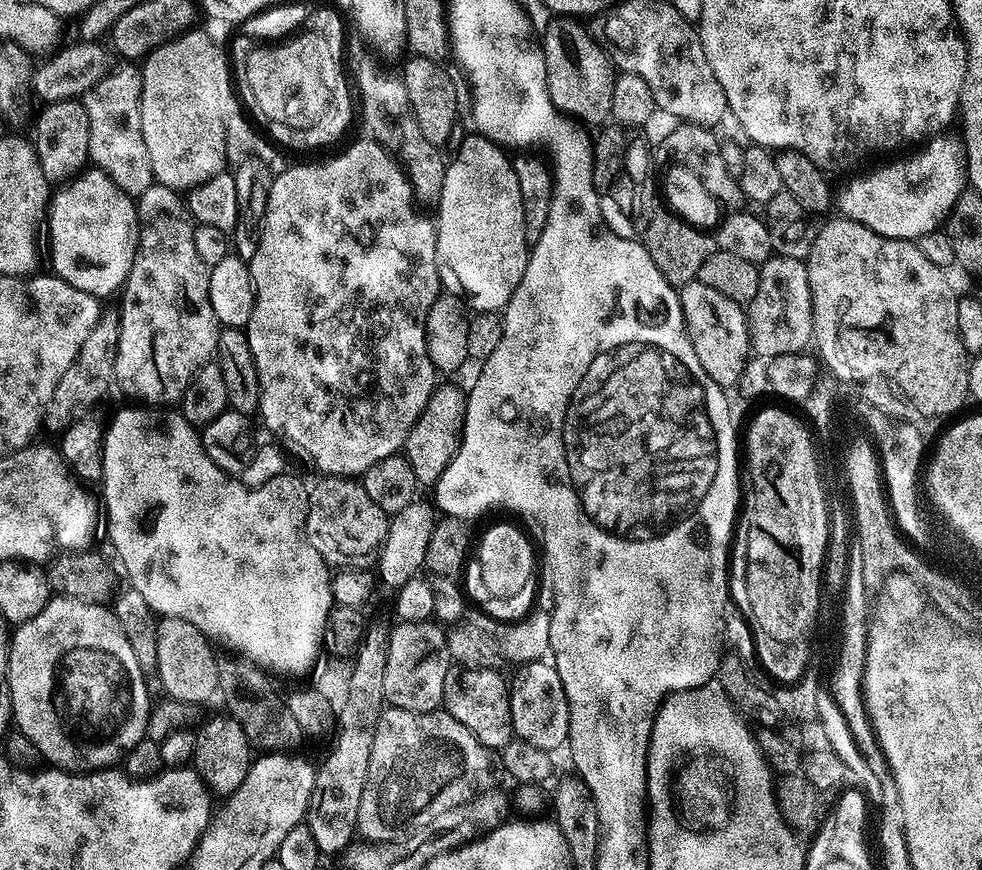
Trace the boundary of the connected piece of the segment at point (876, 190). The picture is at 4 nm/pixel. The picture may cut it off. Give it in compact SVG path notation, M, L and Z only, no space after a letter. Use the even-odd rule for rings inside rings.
M933 135L920 146L925 148L915 149L913 156L892 160L865 176L854 177L840 193L835 193L839 215L886 238L919 242L922 234L937 231L947 221L954 202L966 191L964 142L959 135L948 135Z

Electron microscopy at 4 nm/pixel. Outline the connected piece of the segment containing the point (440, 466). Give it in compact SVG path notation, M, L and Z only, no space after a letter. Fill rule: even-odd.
M441 383L432 392L426 402L422 414L410 430L408 439L404 442L403 455L414 470L417 485L435 485L437 478L446 470L446 466L454 458L456 449L460 447L464 431L464 406L466 396L452 384Z

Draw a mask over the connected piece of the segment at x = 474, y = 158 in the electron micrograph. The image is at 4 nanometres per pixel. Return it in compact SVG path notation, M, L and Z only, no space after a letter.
M479 134L465 135L461 148L454 152L453 160L447 161L444 170L444 181L442 182L442 194L440 195L440 203L435 209L434 227L436 230L436 265L438 266L438 274L440 275L440 283L443 291L450 296L456 296L464 301L465 305L473 313L478 312L500 312L510 302L510 298L514 294L514 290L518 286L518 282L522 282L522 274L526 274L526 266L528 265L528 257L530 255L530 246L526 242L526 230L522 222L522 190L518 190L518 174L512 168L512 160L509 153L494 141L486 139L485 136Z

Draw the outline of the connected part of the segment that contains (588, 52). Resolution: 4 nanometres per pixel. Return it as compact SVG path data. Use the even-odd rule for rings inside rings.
M552 18L542 35L546 82L550 90L550 102L565 116L577 122L603 125L611 117L610 98L614 94L617 73L599 39L583 28L576 18Z

